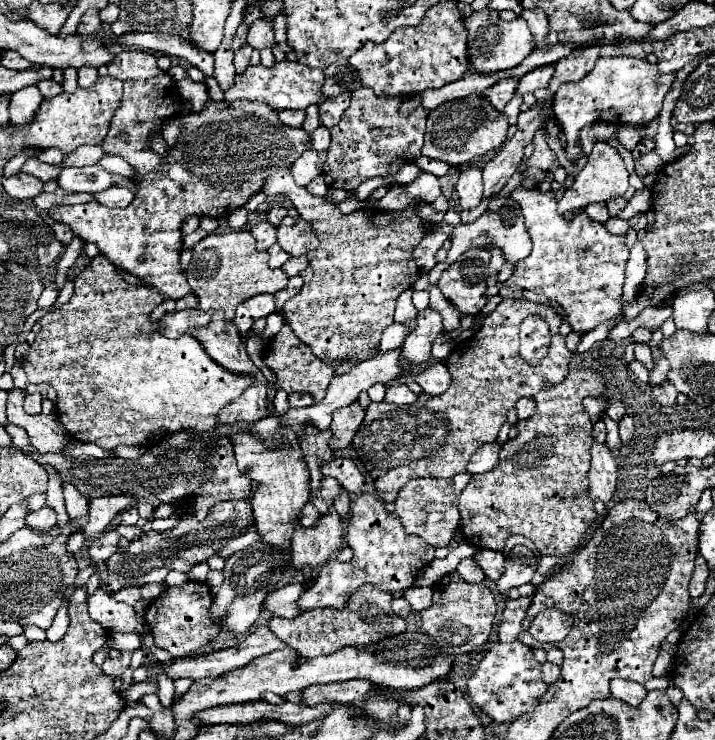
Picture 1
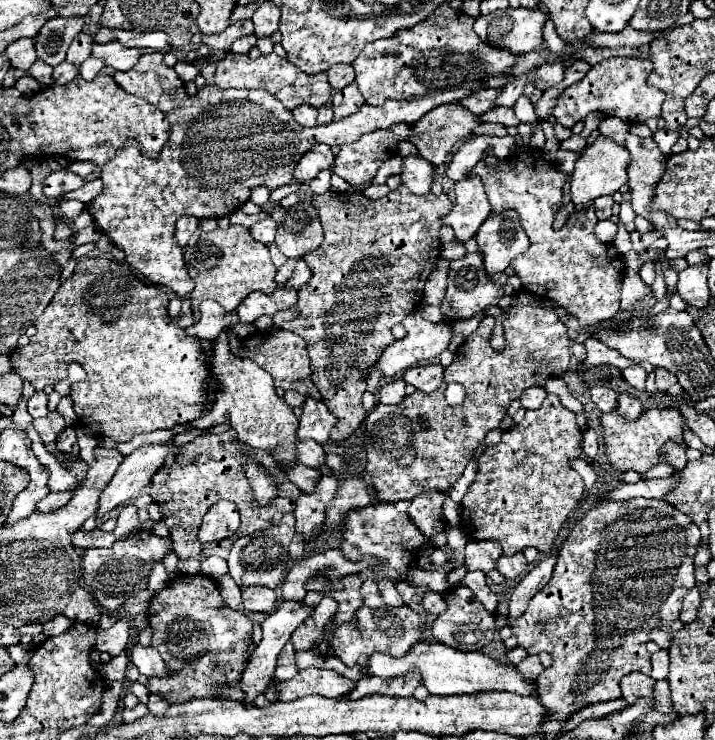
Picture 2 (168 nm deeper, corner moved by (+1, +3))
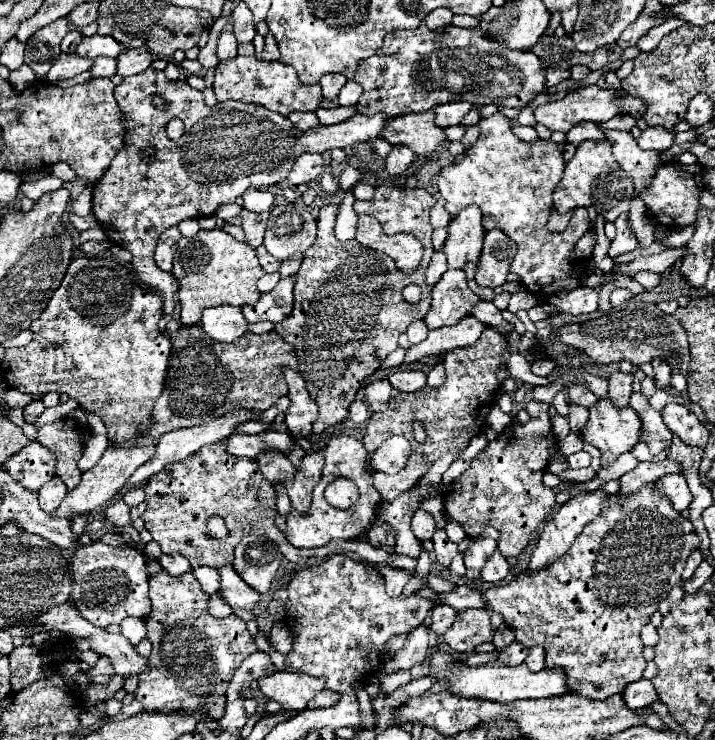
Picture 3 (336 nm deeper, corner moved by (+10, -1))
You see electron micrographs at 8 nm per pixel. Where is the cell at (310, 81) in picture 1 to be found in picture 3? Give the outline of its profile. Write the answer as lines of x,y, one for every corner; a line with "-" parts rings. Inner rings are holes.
236,56
232,60
220,62
216,66
216,80
214,80
214,92
218,102
222,100
242,100
242,102
252,102
260,104
272,112
288,116
290,112
316,112
322,104
322,90
320,84
314,86
304,86
298,80
298,74
292,66
286,66
282,62
266,62
260,58
244,58

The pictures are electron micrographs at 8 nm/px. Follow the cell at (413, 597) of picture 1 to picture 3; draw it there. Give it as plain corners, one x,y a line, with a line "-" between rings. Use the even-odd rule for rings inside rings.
434,606
432,612
430,612
430,620
432,620
430,628
432,628
438,636
442,636
442,634
452,626
454,616
456,616
456,610
454,610
454,608
450,608
450,606

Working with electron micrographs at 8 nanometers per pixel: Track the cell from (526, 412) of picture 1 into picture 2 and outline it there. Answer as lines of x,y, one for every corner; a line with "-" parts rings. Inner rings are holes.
535,386
535,388
527,388
523,394
521,394
521,408
525,410
535,410
541,406
541,402
545,400
547,396
547,390
541,388
541,386

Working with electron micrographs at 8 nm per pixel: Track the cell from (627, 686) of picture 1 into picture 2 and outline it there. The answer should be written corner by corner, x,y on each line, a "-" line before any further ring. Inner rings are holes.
631,672
621,680
621,690
623,690
623,698
629,704
635,704
637,698
643,696
653,696
653,686
655,680
651,676
645,676
641,672

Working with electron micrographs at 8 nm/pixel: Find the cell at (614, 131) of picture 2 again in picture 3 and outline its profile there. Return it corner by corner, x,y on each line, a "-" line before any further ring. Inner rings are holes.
580,122
580,124
576,124
576,126
566,134
566,138
568,138
568,142
574,144
574,146
578,146
578,144
584,142
584,140
606,140
604,132
602,132
596,124
592,124
592,122

